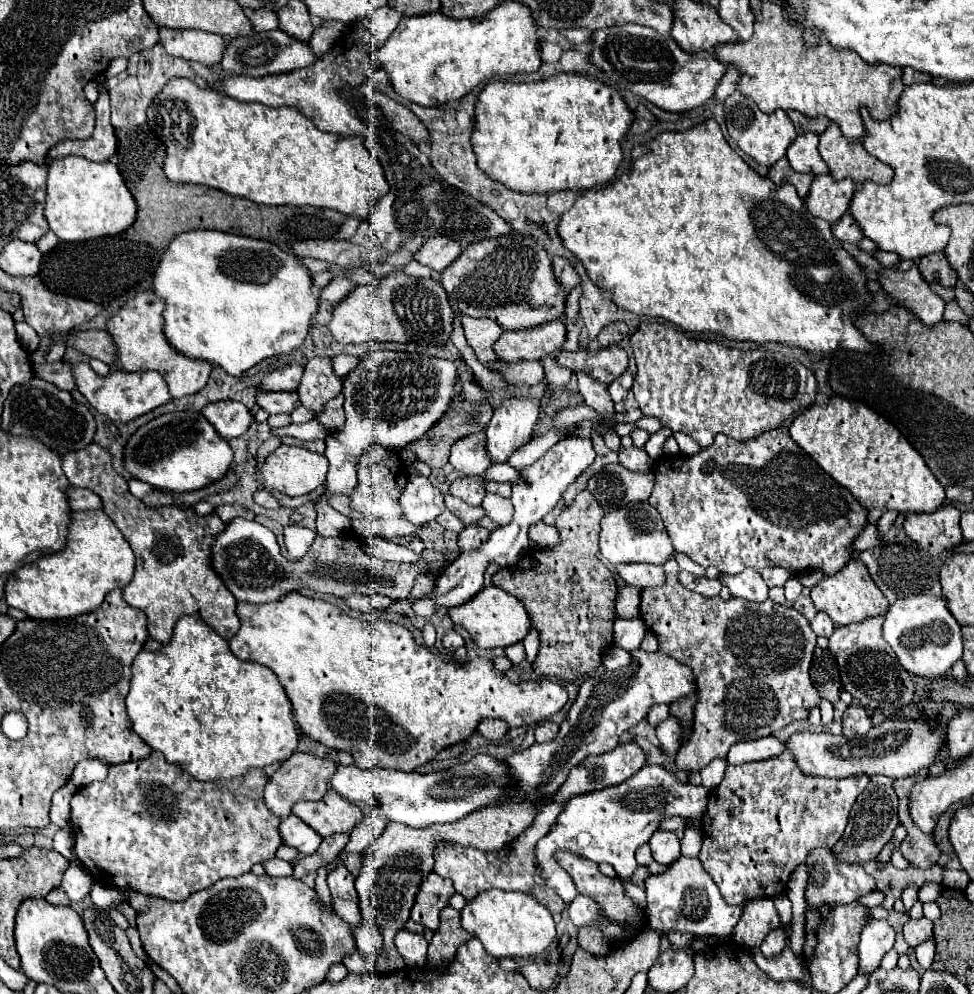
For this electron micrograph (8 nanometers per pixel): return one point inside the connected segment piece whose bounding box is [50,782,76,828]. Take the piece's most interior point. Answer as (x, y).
(60, 814)

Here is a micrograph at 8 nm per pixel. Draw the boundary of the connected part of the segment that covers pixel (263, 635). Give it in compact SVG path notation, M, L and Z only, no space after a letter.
M288 592L288 594L282 596L282 600L274 600L270 604L238 602L236 614L238 614L242 626L240 626L238 634L230 640L230 650L234 652L234 656L238 656L240 660L252 660L252 662L258 662L262 666L268 666L278 676L280 684L284 686L284 690L286 690L286 694L292 702L294 720L298 722L302 734L306 734L308 738L312 738L312 740L316 740L316 742L320 742L328 748L350 752L356 760L356 766L360 766L360 768L390 768L390 770L414 772L418 766L424 766L426 762L430 762L440 750L444 750L452 744L460 744L460 742L468 740L482 718L502 718L510 728L512 726L531 725L542 722L542 720L548 720L558 710L562 710L564 704L568 702L568 690L560 682L552 682L552 680L544 678L544 680L530 680L530 682L514 684L504 674L500 674L492 668L492 660L484 660L484 658L474 658L466 666L456 666L454 662L444 662L436 654L432 654L426 646L416 642L412 632L406 630L400 624L380 620L380 618L372 618L372 620L350 618L338 606L334 606L326 600L316 600L316 598L302 596L300 592Z

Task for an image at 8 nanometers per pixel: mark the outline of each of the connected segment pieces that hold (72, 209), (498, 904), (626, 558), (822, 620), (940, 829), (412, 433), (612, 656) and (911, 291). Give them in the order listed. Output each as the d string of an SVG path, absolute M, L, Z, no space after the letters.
M78 156L54 160L48 170L44 216L62 242L86 242L126 232L138 216L138 206L112 162L90 162Z
M486 890L466 902L466 906L462 908L462 928L480 938L486 952L496 960L542 954L556 938L554 920L546 906L542 906L530 894L506 890Z
M626 504L602 518L600 554L606 562L618 564L666 564L674 552L660 514L648 504Z
M818 612L816 618L810 622L812 630L816 632L816 636L830 636L834 632L834 622L824 614L824 612Z
M956 804L950 806L950 808L940 816L940 820L938 820L936 828L934 828L934 842L936 842L936 846L940 848L942 854L950 854L950 852L952 852L952 848L950 848L950 844L948 844L948 826L950 826L950 820L952 820L954 810L956 810Z
M372 350L360 358L358 366L342 382L346 424L338 434L326 438L326 458L330 460L326 490L314 502L316 534L338 536L350 530L350 518L330 506L332 496L350 496L358 486L358 464L374 442L406 446L422 438L448 410L456 390L456 366L450 360L392 350Z
M612 646L612 648L608 648L608 652L604 654L602 664L606 666L606 670L618 670L618 668L624 668L624 666L630 664L630 652Z
M886 268L882 272L882 286L902 306L918 314L924 324L938 324L942 320L946 302L942 296L932 292L932 288L920 276L918 268L912 268L908 272Z

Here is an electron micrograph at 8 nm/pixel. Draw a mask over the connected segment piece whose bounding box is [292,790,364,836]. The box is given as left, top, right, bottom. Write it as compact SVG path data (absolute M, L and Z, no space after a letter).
M330 790L320 802L298 802L292 814L314 828L320 836L332 836L338 832L352 832L352 828L362 820L364 812L360 806L344 800L334 790Z

